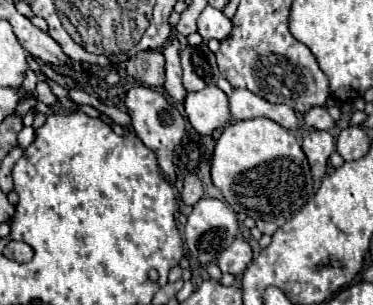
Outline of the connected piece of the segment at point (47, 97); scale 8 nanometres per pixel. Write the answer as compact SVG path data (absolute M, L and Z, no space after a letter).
M39 80L39 82L37 82L37 88L35 88L33 96L35 96L39 102L45 102L47 106L55 106L55 104L57 104L57 98L53 96L47 80Z

